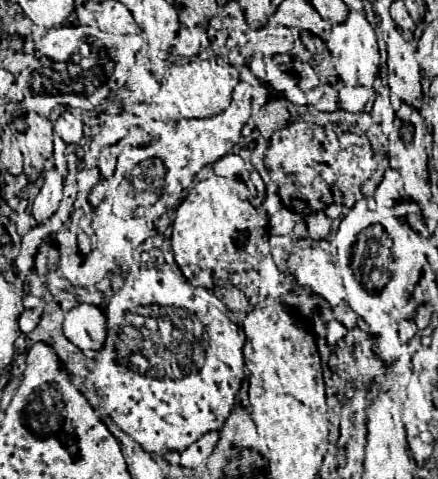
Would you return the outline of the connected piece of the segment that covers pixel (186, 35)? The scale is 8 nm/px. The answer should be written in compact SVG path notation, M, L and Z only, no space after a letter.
M200 25L180 27L176 45L174 45L174 53L180 57L194 57L206 45L208 45L208 37Z

